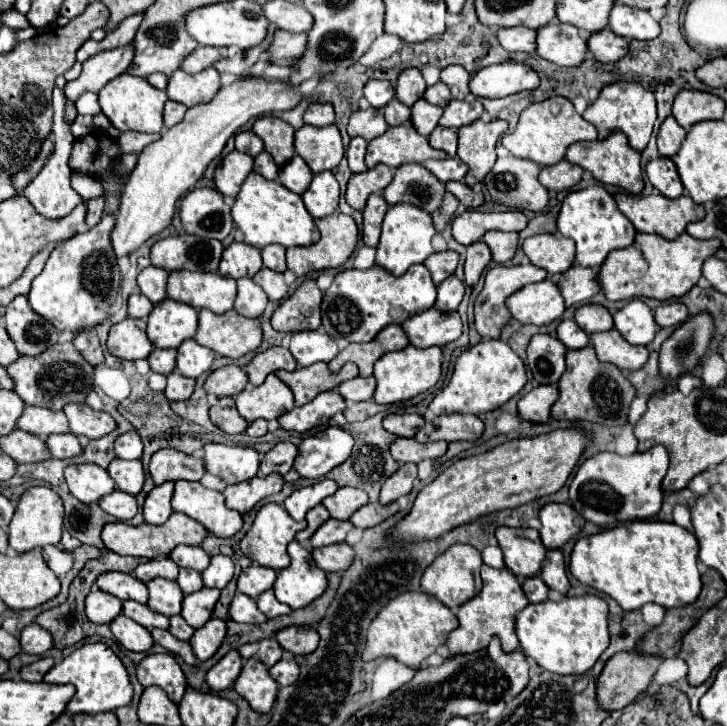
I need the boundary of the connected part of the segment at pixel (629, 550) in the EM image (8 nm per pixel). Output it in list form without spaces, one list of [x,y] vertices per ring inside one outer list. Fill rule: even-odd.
[[[628,521],[596,535],[580,537],[572,549],[570,573],[584,585],[618,601],[622,609],[658,603],[664,609],[684,607],[700,595],[698,541],[694,533],[666,521]]]

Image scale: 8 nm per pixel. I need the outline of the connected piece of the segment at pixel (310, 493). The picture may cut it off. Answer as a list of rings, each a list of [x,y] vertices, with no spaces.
[[[332,479],[318,481],[318,483],[310,485],[310,487],[302,487],[302,489],[294,491],[294,493],[284,501],[284,507],[286,507],[286,511],[288,511],[296,521],[304,521],[304,515],[306,515],[312,507],[320,505],[326,497],[330,497],[332,493],[336,493],[336,489],[338,489],[338,485],[336,485],[336,481],[332,481]]]

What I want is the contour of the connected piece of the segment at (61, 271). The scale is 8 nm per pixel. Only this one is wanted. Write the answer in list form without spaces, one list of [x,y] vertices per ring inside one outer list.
[[[104,215],[100,225],[62,241],[52,251],[44,271],[32,281],[28,303],[32,305],[34,313],[48,319],[58,333],[70,331],[76,335],[106,321],[108,311],[120,293],[120,271],[110,243],[110,231],[114,223],[114,215]]]

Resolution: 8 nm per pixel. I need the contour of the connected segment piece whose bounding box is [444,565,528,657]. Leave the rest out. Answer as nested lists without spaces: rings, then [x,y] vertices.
[[[482,565],[482,581],[484,581],[484,587],[482,587],[480,595],[466,601],[458,611],[460,627],[456,631],[452,631],[444,643],[444,647],[448,647],[446,657],[468,655],[468,653],[476,653],[480,649],[486,649],[492,637],[500,639],[504,653],[512,653],[520,647],[520,643],[516,641],[516,633],[514,633],[512,625],[516,625],[516,613],[520,609],[524,609],[524,605],[528,605],[528,599],[522,591],[518,579],[506,567],[494,569],[494,567]]]

